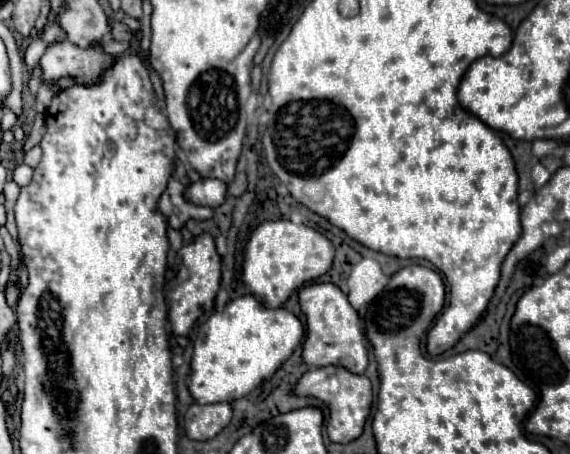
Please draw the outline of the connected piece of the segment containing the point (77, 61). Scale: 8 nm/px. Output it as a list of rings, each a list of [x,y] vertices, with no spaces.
[[[55,44],[45,50],[39,60],[41,78],[51,82],[53,78],[73,76],[79,84],[91,84],[99,80],[99,74],[115,60],[115,56],[105,54],[101,48],[79,48],[75,44]]]

